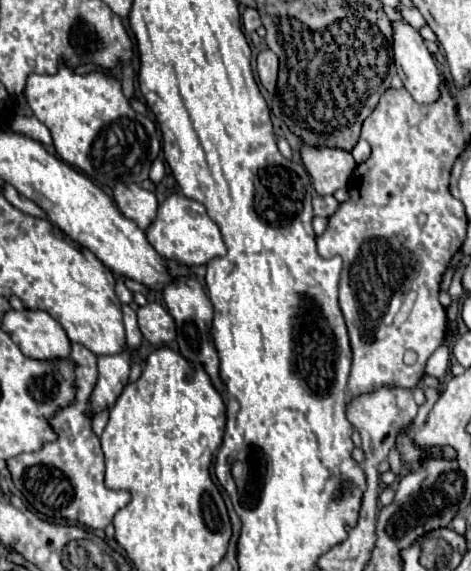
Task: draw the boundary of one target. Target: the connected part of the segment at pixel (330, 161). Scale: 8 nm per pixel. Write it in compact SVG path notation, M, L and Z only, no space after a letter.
M302 141L300 157L310 173L312 185L320 195L332 195L336 189L348 185L348 177L356 167L356 161L346 149L322 149Z

